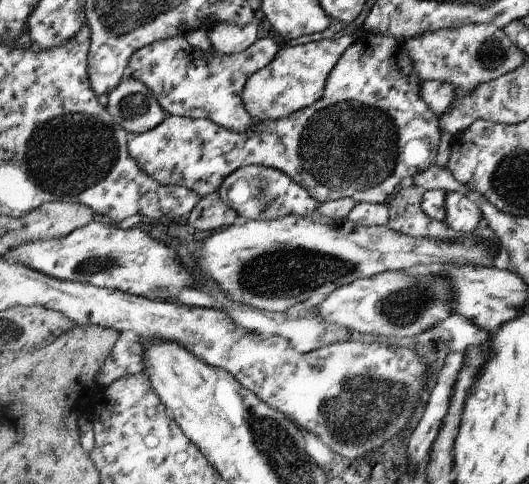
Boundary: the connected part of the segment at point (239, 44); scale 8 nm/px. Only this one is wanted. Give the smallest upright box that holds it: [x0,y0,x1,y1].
[208,23,258,55]

